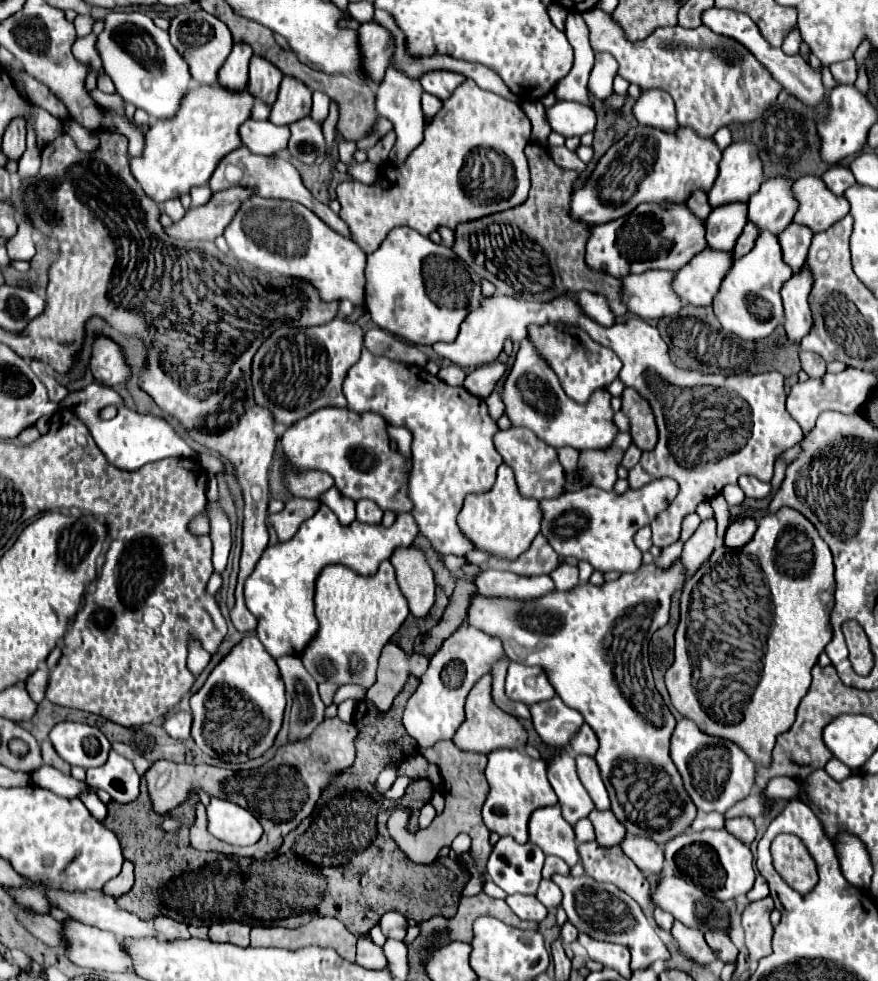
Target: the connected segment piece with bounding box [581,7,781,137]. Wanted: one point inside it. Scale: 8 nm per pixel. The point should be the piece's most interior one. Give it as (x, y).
(713, 79)

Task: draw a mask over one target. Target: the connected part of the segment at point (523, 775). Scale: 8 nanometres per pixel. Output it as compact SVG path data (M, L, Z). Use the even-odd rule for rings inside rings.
M495 749L489 755L487 765L487 781L489 781L489 795L483 807L483 821L489 831L497 833L499 837L511 835L519 843L529 839L527 823L535 809L557 805L557 795L547 779L547 763L543 759L531 759L527 753L517 749Z

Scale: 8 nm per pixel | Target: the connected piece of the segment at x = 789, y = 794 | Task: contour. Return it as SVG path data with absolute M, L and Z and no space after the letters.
M789 777L773 778L768 782L765 789L765 795L770 798L786 798L790 800L797 797L797 794L797 784Z

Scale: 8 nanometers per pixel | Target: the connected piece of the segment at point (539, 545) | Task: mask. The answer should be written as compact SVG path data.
M537 535L531 547L517 559L501 559L499 555L489 557L489 567L499 571L511 571L515 575L549 575L559 567L559 555L547 543L545 535Z

